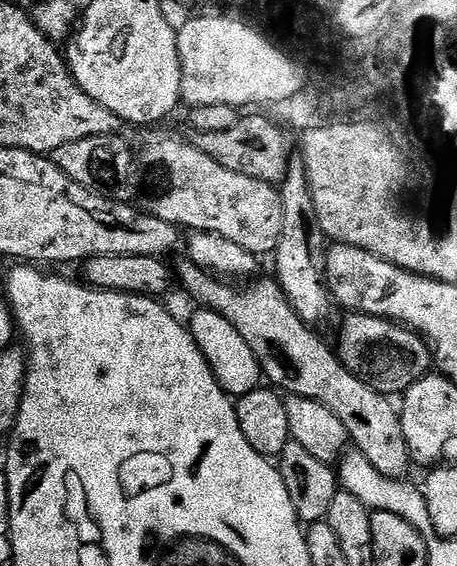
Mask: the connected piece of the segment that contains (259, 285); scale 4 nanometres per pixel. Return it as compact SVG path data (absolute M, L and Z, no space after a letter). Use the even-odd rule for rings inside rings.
M182 262L182 266L175 270L179 286L198 302L198 307L214 310L223 316L223 320L227 320L227 324L231 324L231 328L247 340L247 348L255 352L262 375L268 381L270 378L274 382L270 383L278 391L295 398L315 400L331 408L331 412L343 420L348 441L361 449L360 457L366 458L385 478L401 480L406 477L411 463L398 407L394 403L392 406L386 395L363 384L363 380L359 380L341 363L334 351L333 354L329 351L328 344L313 331L316 329L311 328L310 323L304 322L291 308L289 298L276 277L258 277L246 285L250 285L246 290L240 290L237 287L240 285L230 284L199 268L194 262Z

